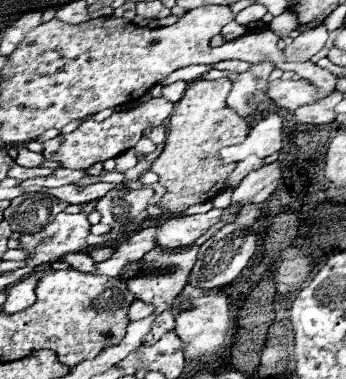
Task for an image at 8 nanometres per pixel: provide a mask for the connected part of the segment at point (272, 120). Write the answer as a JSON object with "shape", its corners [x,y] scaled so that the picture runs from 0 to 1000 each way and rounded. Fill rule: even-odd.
{"shape":[[[783,301],[725,338],[720,364],[708,364],[708,385],[673,385],[673,396],[639,396],[639,417],[650,417],[650,427],[679,433],[685,417],[708,422],[725,406],[749,417],[772,417],[806,401],[812,391],[818,391],[812,311],[801,301]]]}

